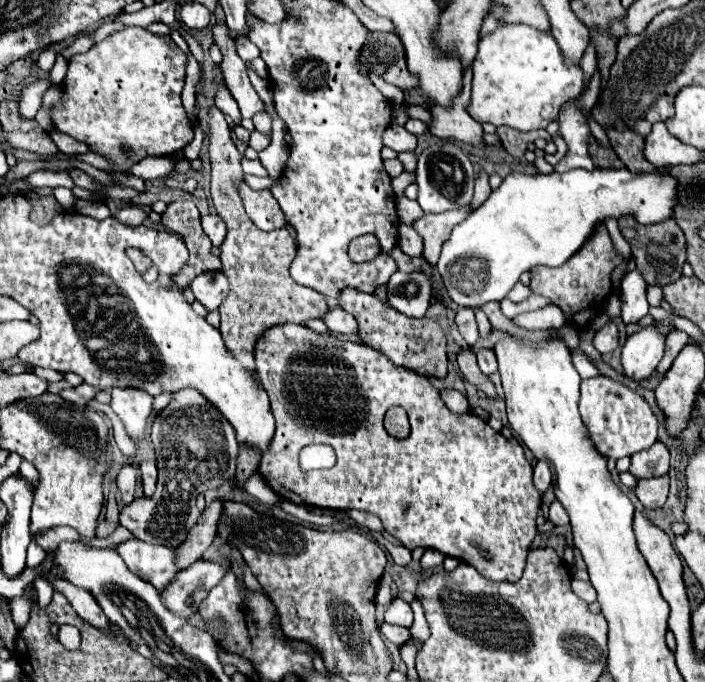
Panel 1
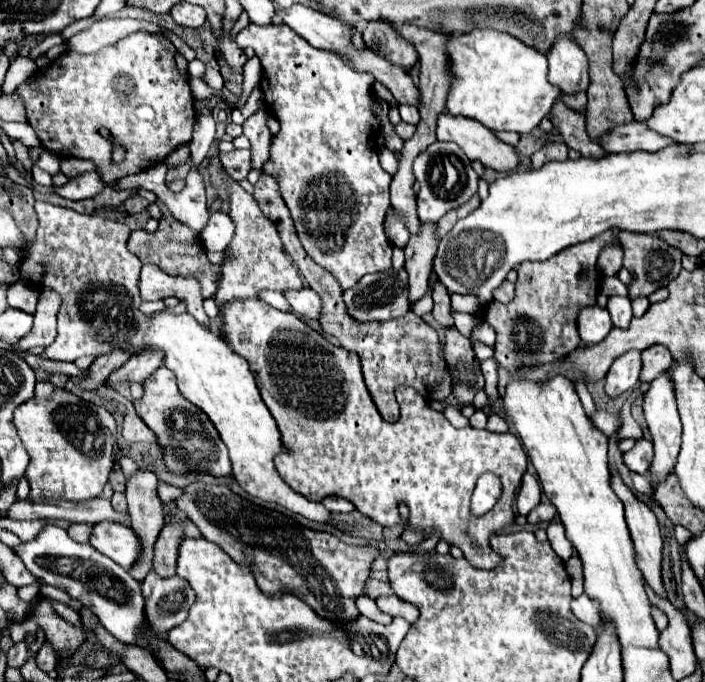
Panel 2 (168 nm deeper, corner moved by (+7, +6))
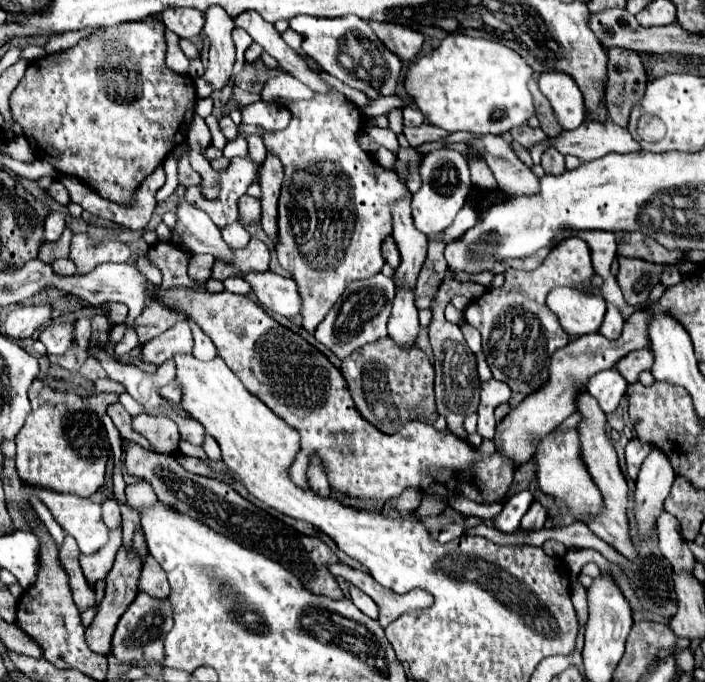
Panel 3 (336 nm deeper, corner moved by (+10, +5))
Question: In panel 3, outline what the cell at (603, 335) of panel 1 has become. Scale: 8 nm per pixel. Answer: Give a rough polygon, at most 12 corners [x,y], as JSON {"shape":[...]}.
{"shape":[[554,287],[546,305],[572,337],[596,333],[602,297]]}

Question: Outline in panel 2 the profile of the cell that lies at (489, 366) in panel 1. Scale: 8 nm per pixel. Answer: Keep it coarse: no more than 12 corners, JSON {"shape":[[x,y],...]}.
{"shape":[[483,360],[485,390],[489,400],[497,400],[497,364]]}

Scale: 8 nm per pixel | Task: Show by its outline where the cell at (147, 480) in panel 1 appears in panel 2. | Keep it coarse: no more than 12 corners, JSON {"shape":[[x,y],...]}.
{"shape":[[139,468],[127,480],[131,528],[145,540],[145,560],[133,568],[143,580],[153,544],[165,524],[157,476]]}

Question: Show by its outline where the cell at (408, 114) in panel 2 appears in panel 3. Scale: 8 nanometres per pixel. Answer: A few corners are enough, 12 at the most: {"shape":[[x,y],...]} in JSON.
{"shape":[[414,107],[404,109],[404,125],[418,127],[424,115]]}

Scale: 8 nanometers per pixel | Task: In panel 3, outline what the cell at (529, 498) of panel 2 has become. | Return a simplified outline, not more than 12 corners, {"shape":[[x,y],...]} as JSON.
{"shape":[[518,491],[492,519],[500,533],[514,533],[532,505],[532,493]]}

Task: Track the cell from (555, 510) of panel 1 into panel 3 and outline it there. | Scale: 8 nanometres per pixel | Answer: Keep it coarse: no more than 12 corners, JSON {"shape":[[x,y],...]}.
{"shape":[[536,501],[522,517],[522,529],[544,527],[546,509]]}

